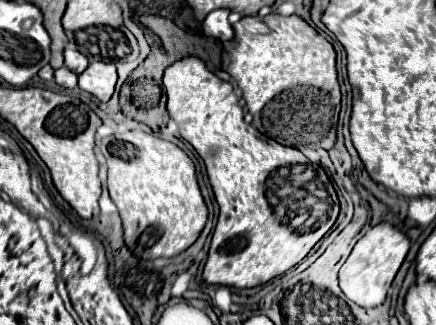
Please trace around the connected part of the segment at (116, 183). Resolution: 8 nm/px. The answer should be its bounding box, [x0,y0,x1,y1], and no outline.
[101,131,207,257]

